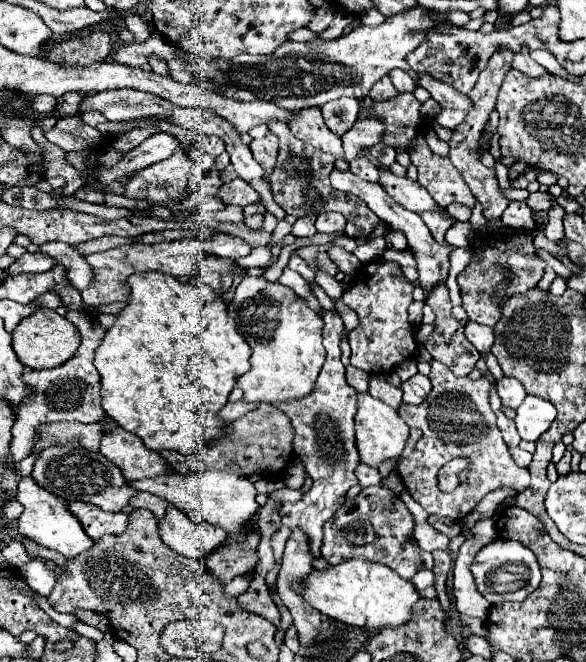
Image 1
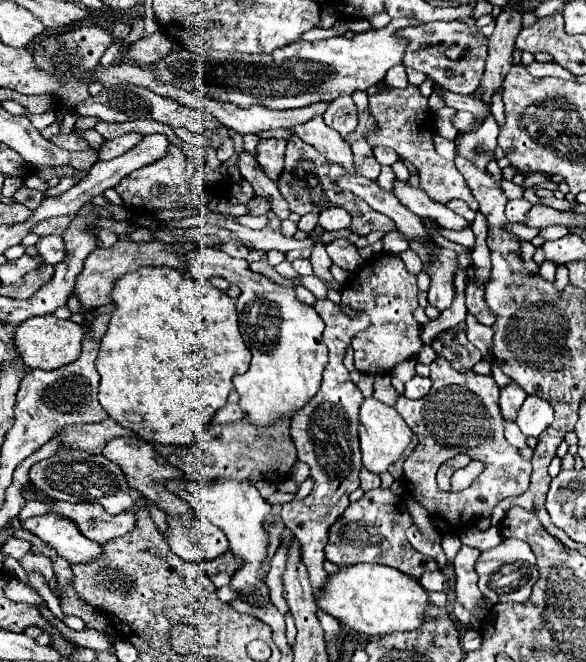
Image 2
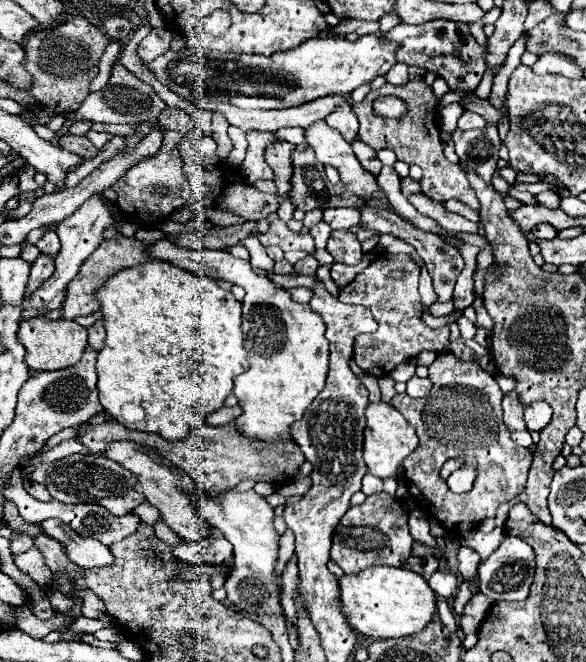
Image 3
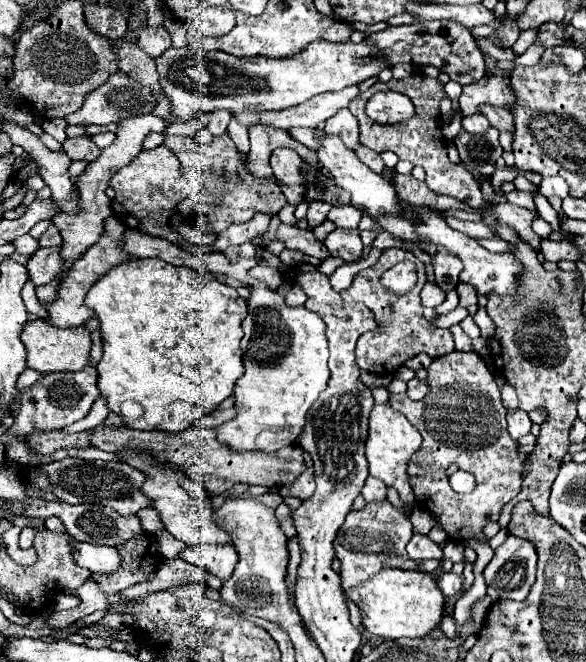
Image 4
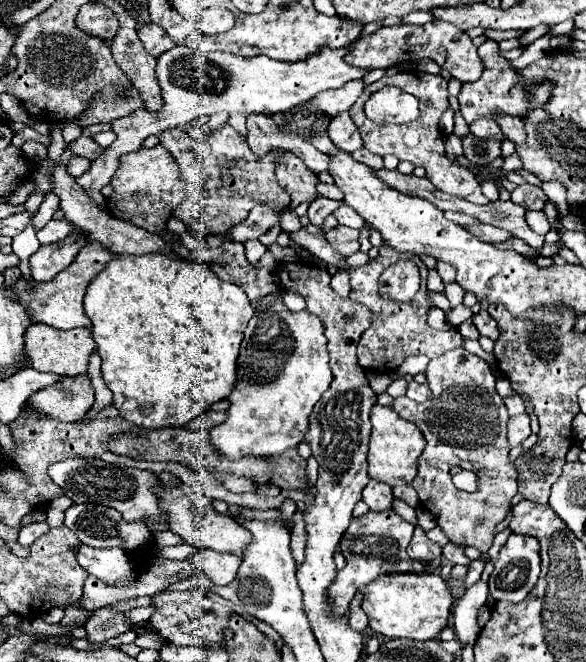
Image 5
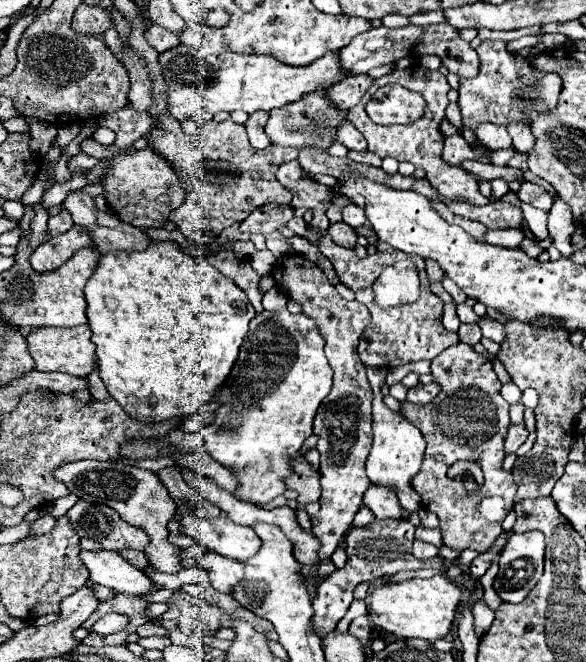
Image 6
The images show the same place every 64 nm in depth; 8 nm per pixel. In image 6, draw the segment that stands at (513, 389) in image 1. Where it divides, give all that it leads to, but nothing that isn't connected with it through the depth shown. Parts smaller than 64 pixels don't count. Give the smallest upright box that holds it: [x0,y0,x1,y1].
[504,424,528,454]

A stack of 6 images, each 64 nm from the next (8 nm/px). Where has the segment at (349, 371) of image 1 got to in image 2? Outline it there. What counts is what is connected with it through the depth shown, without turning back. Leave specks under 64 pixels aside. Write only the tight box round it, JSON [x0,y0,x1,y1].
[350,372,374,398]

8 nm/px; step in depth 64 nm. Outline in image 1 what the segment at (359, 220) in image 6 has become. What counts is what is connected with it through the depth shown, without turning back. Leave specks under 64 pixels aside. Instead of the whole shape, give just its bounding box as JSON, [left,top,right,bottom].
[316,212,346,232]

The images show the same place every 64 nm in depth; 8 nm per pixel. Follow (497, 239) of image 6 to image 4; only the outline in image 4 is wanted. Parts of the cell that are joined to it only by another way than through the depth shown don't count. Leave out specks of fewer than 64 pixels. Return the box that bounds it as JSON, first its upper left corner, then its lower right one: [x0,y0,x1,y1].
[446,218,498,238]

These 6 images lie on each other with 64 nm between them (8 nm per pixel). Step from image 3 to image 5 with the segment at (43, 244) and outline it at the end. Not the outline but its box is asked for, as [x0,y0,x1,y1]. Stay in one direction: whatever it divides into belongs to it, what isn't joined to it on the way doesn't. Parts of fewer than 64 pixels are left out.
[38,220,72,244]

